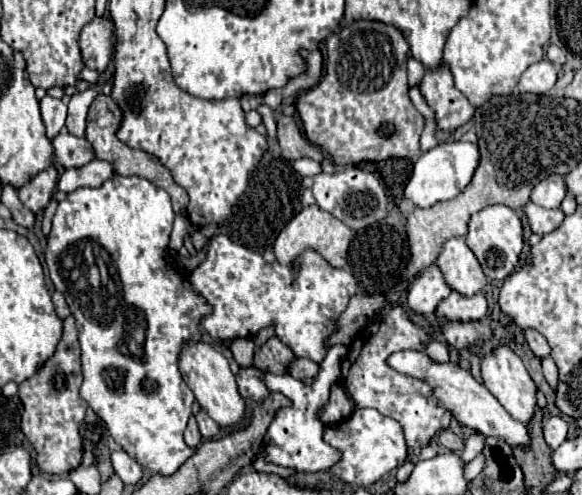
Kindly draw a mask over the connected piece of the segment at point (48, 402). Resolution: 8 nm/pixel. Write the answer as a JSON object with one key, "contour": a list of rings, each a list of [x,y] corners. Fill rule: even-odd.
{"contour":[[[73,315],[63,321],[63,337],[51,355],[37,373],[19,385],[19,399],[23,403],[21,413],[21,431],[25,439],[35,449],[35,465],[41,473],[61,475],[77,469],[83,459],[83,443],[79,437],[79,427],[85,417],[87,403],[79,397],[83,375],[79,361],[79,341]]]}

